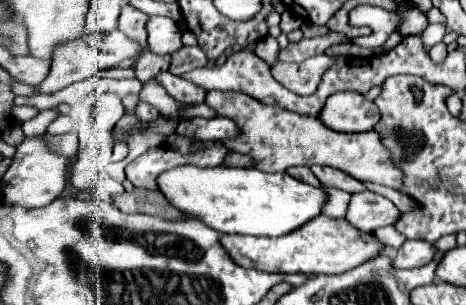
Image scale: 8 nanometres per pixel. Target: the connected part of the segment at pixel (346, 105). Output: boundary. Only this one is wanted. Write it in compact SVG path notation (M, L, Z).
M335 92L327 98L319 118L337 132L369 132L381 120L381 112L363 94Z

